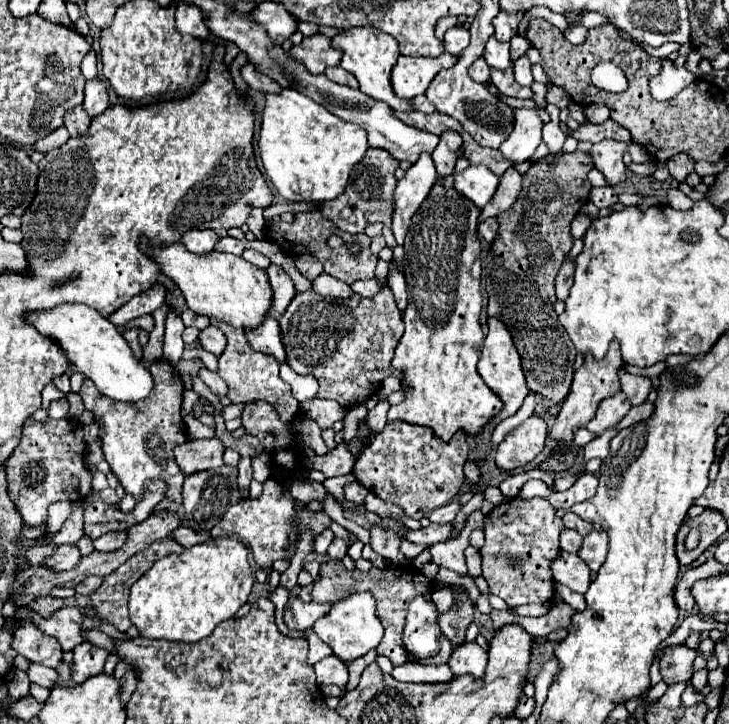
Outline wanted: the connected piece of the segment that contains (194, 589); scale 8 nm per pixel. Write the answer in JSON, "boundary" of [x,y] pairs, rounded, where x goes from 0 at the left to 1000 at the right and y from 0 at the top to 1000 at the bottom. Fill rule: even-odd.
{"boundary":[[[294,744],[272,750],[250,764],[217,772],[178,816],[178,855],[203,883],[269,888],[285,880],[299,860],[318,855],[337,833],[348,808],[340,758],[326,744]]]}

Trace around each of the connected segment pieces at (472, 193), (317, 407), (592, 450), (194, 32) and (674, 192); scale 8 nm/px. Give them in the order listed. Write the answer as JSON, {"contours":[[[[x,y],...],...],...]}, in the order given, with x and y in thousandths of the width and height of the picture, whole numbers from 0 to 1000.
{"contours":[[[[642,228],[642,233],[623,242],[623,261],[658,289],[675,275],[680,258],[683,244],[667,228]]],[[[425,551],[412,557],[412,568],[431,579],[439,587],[439,593],[453,593],[464,579],[472,579],[472,565],[461,554]]],[[[834,593],[823,604],[818,604],[802,616],[801,641],[809,634],[822,631],[830,634],[837,626],[837,608],[845,601],[845,593]]],[[[244,4],[241,10],[241,37],[247,46],[258,46],[272,54],[283,54],[288,46],[277,29],[277,15],[255,4]]],[[[927,258],[916,261],[916,283],[922,283],[925,289],[947,289],[952,283],[949,275],[944,275],[936,264],[930,264]]]]}

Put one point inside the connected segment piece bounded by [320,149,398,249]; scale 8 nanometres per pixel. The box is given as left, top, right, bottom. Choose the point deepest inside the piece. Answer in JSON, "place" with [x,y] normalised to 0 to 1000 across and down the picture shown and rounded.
{"place":[506,272]}

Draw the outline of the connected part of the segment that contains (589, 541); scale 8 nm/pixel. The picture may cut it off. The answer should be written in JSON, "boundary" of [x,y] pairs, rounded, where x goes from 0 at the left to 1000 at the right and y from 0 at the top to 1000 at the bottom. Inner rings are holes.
{"boundary":[[[813,732],[801,742],[801,749],[796,761],[793,761],[793,767],[796,767],[796,772],[801,772],[801,778],[812,789],[826,783],[834,764],[834,747],[834,739],[827,732]]]}

